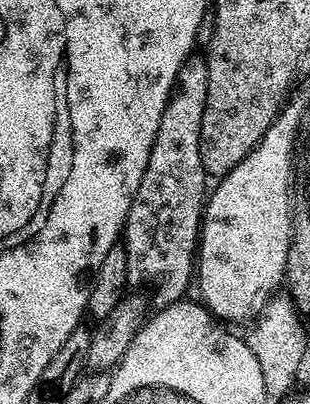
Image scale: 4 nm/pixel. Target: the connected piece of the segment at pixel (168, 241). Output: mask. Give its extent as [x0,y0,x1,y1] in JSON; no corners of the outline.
[121,54,209,306]

